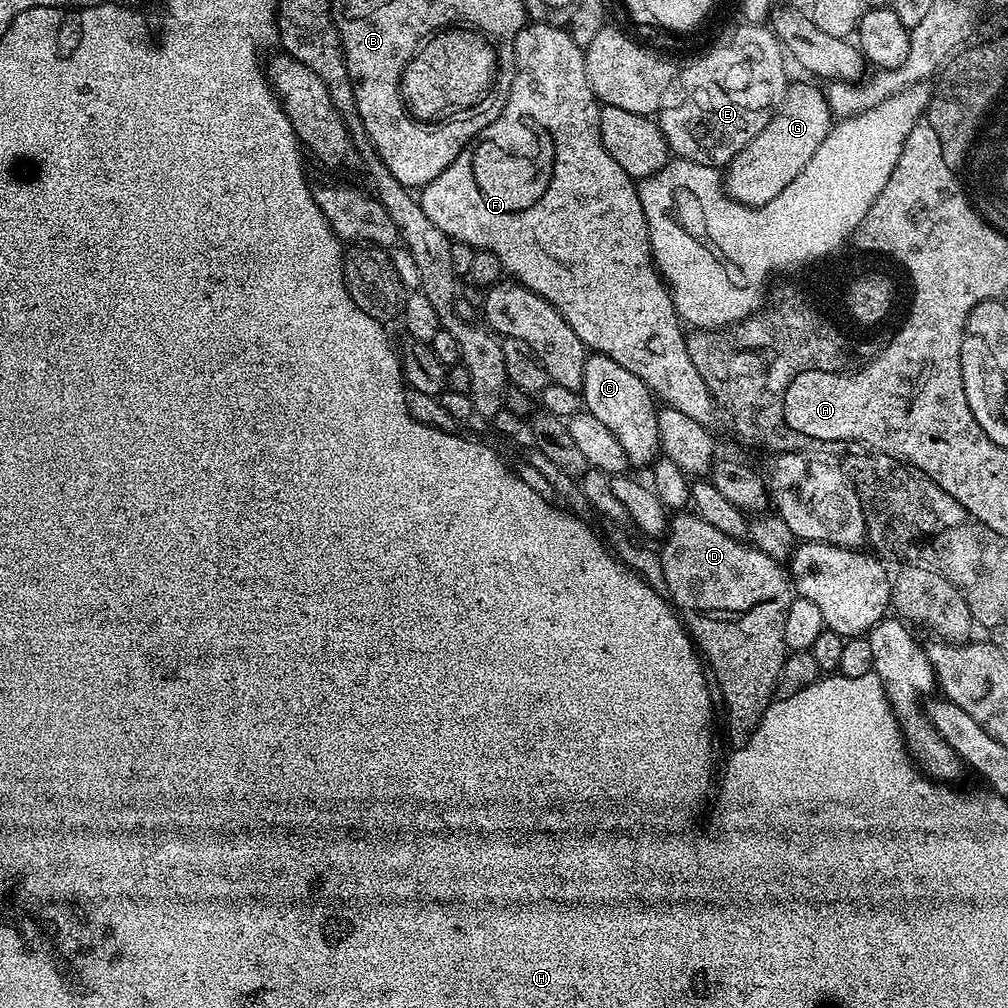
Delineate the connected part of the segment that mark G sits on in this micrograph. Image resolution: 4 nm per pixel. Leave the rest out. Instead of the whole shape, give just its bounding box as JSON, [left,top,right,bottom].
[722,83,833,208]

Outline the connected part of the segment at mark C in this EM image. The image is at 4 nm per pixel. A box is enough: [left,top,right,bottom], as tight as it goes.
[582,354,660,465]

